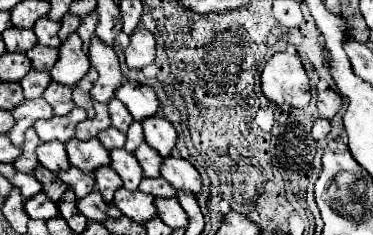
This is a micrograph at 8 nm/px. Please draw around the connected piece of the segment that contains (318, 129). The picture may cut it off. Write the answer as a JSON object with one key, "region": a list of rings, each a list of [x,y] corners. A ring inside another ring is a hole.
{"region":[[[316,119],[312,125],[312,137],[316,141],[322,141],[322,139],[326,139],[328,133],[330,133],[330,121],[328,119]]]}

